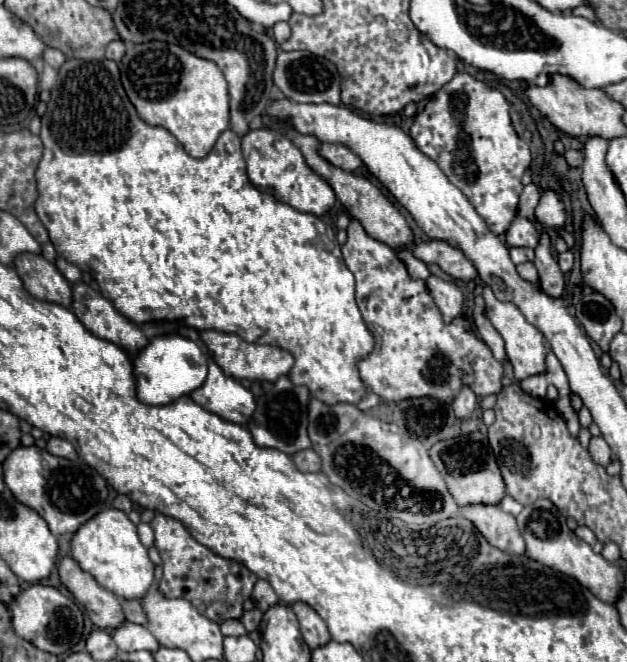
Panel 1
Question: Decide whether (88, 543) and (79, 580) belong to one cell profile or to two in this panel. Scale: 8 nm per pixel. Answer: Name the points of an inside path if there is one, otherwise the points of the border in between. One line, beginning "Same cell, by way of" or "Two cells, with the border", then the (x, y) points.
Two cells, with the border (68, 554), (79, 563), (83, 571), (90, 573), (101, 587), (114, 593), (120, 600)

